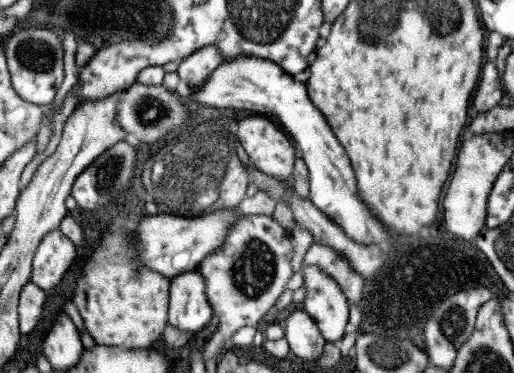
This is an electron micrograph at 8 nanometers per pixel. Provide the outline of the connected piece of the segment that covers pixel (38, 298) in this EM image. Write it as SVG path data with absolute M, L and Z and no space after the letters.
M31 281L22 286L17 306L18 332L27 333L35 327L35 323L41 315L43 303L45 303L46 292L39 289Z

